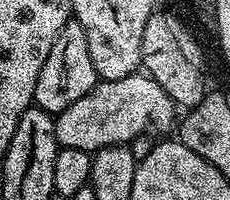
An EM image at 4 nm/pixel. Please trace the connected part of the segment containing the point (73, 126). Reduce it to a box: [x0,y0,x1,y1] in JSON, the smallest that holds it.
[54,71,176,155]

